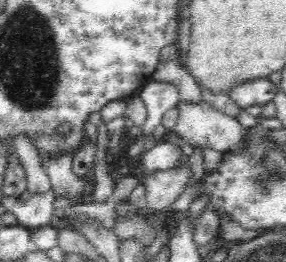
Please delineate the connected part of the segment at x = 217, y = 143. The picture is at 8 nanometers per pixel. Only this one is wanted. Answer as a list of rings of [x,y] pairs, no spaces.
[[[204,100],[197,105],[179,101],[177,111],[178,122],[174,131],[183,141],[187,141],[192,146],[195,145],[197,147],[197,145],[201,145],[203,148],[217,149],[217,151],[225,153],[225,151],[235,149],[239,141],[241,141],[241,137],[243,137],[245,129],[235,116],[231,117],[213,110],[213,107],[210,107],[210,104]]]

